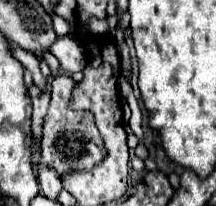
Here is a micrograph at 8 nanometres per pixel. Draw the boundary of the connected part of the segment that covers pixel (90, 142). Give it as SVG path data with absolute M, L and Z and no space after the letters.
M57 75L53 79L51 105L43 125L39 163L51 167L59 175L79 169L89 171L89 167L95 167L95 163L101 163L107 157L107 149L103 147L103 139L99 135L99 129L95 127L95 117L89 111L75 111L73 107L69 107L73 89L75 89L75 81L69 75Z

